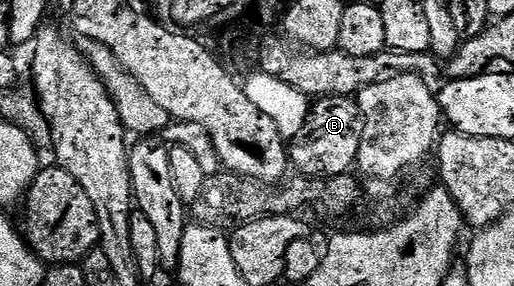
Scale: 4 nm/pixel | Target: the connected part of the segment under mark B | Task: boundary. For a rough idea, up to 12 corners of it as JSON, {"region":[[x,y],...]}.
{"region":[[354,98],[315,99],[289,151],[313,179],[348,174],[363,114]]}

